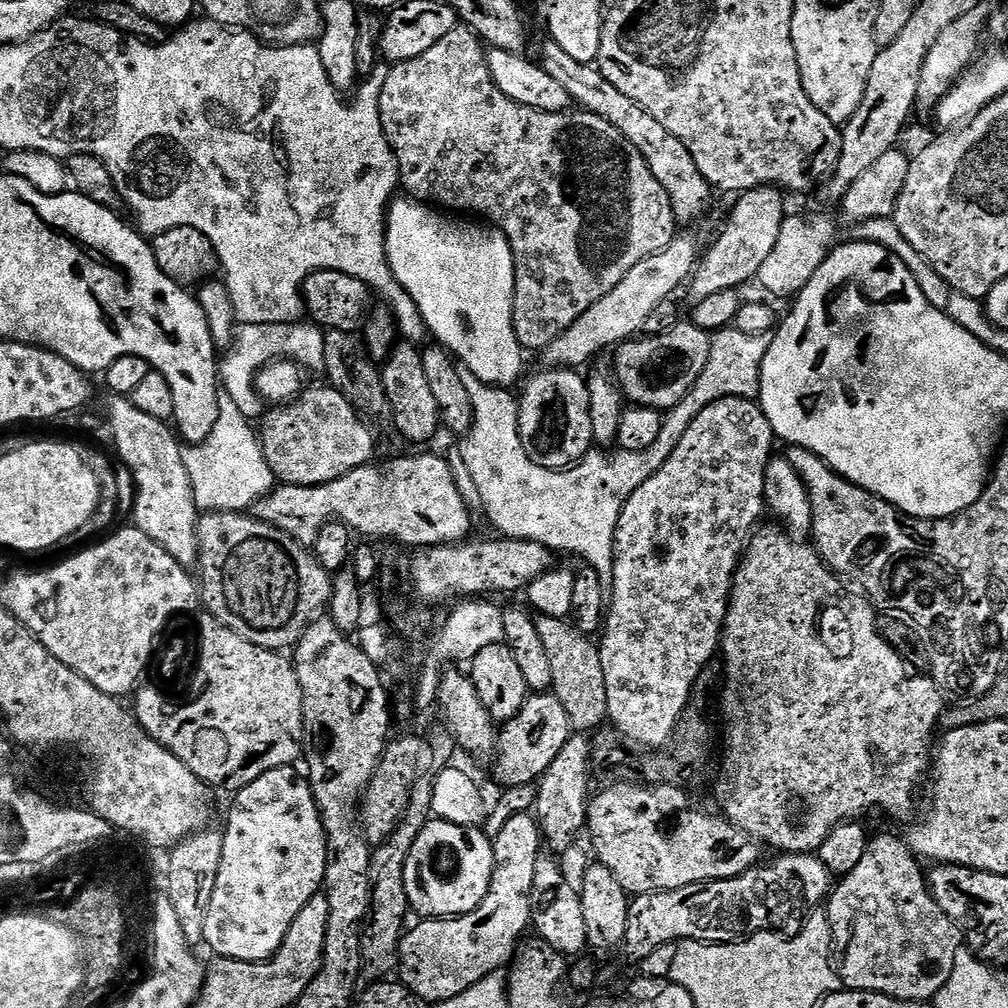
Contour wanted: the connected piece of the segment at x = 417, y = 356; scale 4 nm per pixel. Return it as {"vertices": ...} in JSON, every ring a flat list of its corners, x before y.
{"vertices":[[407,342,397,343,383,361,384,385,392,407,391,423,408,440,416,444,424,444,436,431,441,431,442,423,437,399,430,390,423,365,423,354,417,345]]}

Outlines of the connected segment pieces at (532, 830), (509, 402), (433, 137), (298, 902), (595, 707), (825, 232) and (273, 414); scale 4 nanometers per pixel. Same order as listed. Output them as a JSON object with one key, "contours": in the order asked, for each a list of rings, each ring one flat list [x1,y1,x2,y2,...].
{"contours":[[[535,815,510,818,510,822,506,822,492,840,492,849,496,869,492,872,486,898,482,898,474,910,465,916,421,919,421,924,413,928,411,925,400,937,399,979,425,1005,443,1005,445,1000,458,998,458,994,482,982,482,978,499,973,517,951,520,935,529,931,534,866,542,855,542,837]],[[735,326,721,328,712,336,706,370,702,370,698,382,694,382,686,398,667,409,662,422,662,434,658,434,651,446,637,452,589,450,580,463,563,470,538,466,538,462,534,462,530,454,526,454,526,446,522,446,520,437,520,406,517,397,511,396,507,387,487,384,473,372,461,371,463,385,473,403,472,429,459,441,460,447,452,446,444,454,459,493,471,509,476,510,480,504,484,506,489,522,500,531,497,533,501,537,509,540,533,540,551,548,555,553,569,552,572,556,581,556,583,563,600,575,602,587,610,590,614,586,612,555,616,549,616,527,626,502,630,502,630,494,634,494,634,490,638,490,642,482,646,482,654,474,658,474,662,466,666,466,666,458,674,454,674,446,682,442,682,434,686,434,690,422,694,422,694,418,698,418,698,414,702,414,702,410,706,410,710,402,718,402,727,396,741,396,747,400,759,397,762,358,766,358,766,350,770,350,771,341,772,336,768,334,744,334]],[[463,22,457,23,456,28,450,30,450,34,446,34,446,38,442,38,442,42,434,42,434,46,430,46,430,50,426,50,426,54,413,60,393,63,388,68,388,77,382,86,380,95,382,130,390,142,392,153,396,155,403,191,405,188,408,191,405,193,409,197,421,202,431,202,433,205,444,210,451,210,453,213,473,212,476,215,473,217,491,222,506,234,512,252,516,255,514,334,518,338,521,348,529,353,539,353,546,346,550,346,550,342,554,342,554,338,558,338,567,328,574,326,574,322,578,322,578,318,582,314,586,314,586,310,590,310,590,306,594,306,594,302,598,302,598,298,606,298,606,294,610,294,610,290,614,290,614,286,618,286,618,282,622,282,622,278,626,278,626,274,630,274,630,270,634,270,634,266,638,266,638,262,642,262,646,258,658,254,666,246,670,246,670,242,678,235,678,221,672,209,670,194,666,194,662,182,658,182,658,178,650,170,646,158,642,158,642,154,638,154,638,150,634,150,634,146,630,146,630,142,626,142,626,138,622,134,618,134,618,130,614,130,614,126,610,126,610,122,606,122,601,116,595,116,593,112,583,110,572,111,543,112,534,110,530,106,522,106,518,102,506,98,506,94,502,94,502,90,498,90,488,69,485,45,479,35]],[[295,767,279,768,262,774,262,778,254,778,245,788,239,789,232,800,232,809,228,812,228,828,223,829,222,866,218,866,218,882,214,882,214,898,210,898,210,910,206,910,206,930,204,931,204,944,216,951,217,957,225,960,241,960,242,962,258,962,268,960,282,947,286,934,298,918,298,914,321,891,326,862,328,861,328,835,324,833,324,823,320,821,320,811,316,799,312,797,312,786,308,783,307,775,296,773]],[[536,616,538,634,542,642,546,642,546,654,550,658,551,691,566,706,566,714,570,718,573,729,580,734,592,734,605,727,608,720,608,703,606,702,606,674,602,674,602,658,600,645,591,635,585,634,568,620,559,620,549,616]],[[785,215,782,230,778,230,778,242,774,242,774,251,767,256,766,262,762,262,758,284,772,296,799,296,806,282,814,278,818,266,822,266,837,240,836,224,828,216]],[[305,387,295,400,269,407,259,421,260,445,279,483,318,486,334,482,334,478,342,478,363,464,373,463,376,440,368,429,369,421,338,389,323,387]]]}

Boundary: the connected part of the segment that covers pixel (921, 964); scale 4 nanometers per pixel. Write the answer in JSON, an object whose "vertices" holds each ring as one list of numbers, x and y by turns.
{"vertices":[[873,835,866,846,866,854,862,854,862,862,858,862,858,866,854,866,854,870,850,870,850,874,843,876,839,883,833,887,826,901,826,911,828,924,832,928,834,952,838,957,840,983,845,989,854,992,881,992,884,996,892,996,895,1000,923,1002,923,1000,931,1001,938,994,938,990,942,990,942,986,946,986,946,982,954,970,954,962,965,943,964,934,960,927,944,913,942,906,938,906,938,902,934,902,932,891,928,889,925,869,923,867,920,869,920,864,921,861,901,837,899,840,896,836]]}

